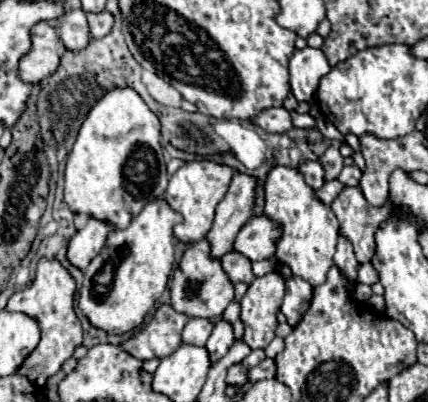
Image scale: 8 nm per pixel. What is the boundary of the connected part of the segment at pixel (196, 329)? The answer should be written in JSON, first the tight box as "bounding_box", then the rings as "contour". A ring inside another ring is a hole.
{"bounding_box":[182,317,212,347],"contour":[[[192,317],[188,321],[188,325],[184,327],[184,333],[182,333],[182,339],[184,343],[190,343],[190,345],[200,345],[204,347],[210,333],[212,333],[212,323],[208,319],[200,319],[200,317]]]}

